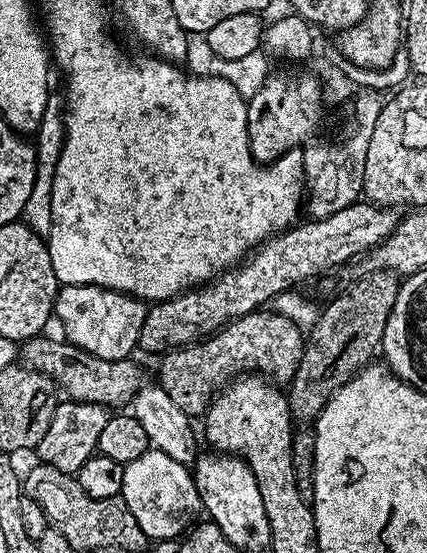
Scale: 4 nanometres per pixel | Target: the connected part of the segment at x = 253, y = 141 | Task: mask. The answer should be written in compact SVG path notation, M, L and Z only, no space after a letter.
M270 73L260 89L248 99L248 141L250 151L265 165L280 158L285 151L301 148L311 138L322 119L324 98L317 74L276 75Z

